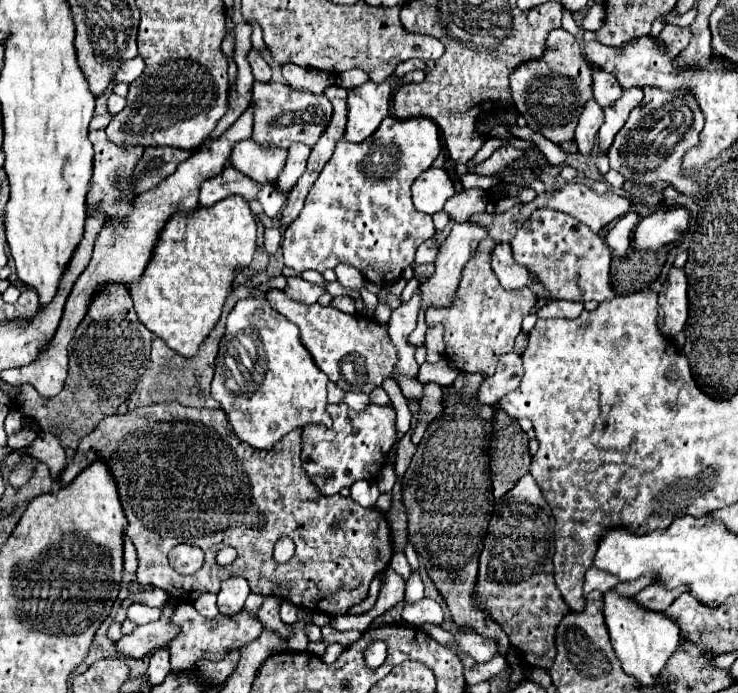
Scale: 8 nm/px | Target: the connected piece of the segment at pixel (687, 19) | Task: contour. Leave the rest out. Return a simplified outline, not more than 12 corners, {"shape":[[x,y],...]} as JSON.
{"shape":[[691,8],[681,16],[667,14],[667,24],[689,26],[697,9]]}

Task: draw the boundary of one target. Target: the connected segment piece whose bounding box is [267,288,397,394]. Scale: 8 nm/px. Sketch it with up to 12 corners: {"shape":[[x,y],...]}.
{"shape":[[269,290],[321,372],[369,394],[397,362],[387,326]]}

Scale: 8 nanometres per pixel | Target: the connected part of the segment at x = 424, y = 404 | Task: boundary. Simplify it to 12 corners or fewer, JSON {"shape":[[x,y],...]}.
{"shape":[[423,384],[419,400],[419,423],[414,428],[412,443],[417,446],[429,422],[441,412],[443,388]]}

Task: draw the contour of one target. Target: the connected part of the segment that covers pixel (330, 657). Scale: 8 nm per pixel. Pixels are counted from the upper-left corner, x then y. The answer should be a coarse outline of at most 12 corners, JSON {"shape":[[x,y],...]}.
{"shape":[[338,643],[330,644],[321,659],[332,664],[345,651]]}

